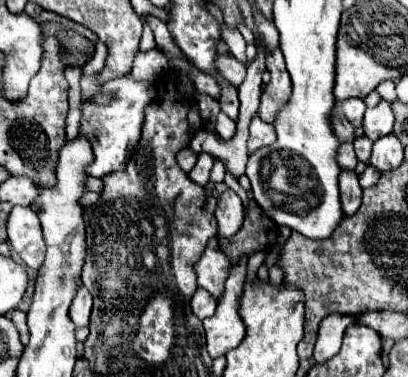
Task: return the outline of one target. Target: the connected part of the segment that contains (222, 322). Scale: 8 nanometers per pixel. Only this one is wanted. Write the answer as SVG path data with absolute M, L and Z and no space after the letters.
M248 255L246 259L238 259L238 263L232 267L230 277L226 281L224 297L218 301L216 313L204 319L206 347L212 359L236 349L244 339L244 323L238 315L238 299L246 281L246 261Z

